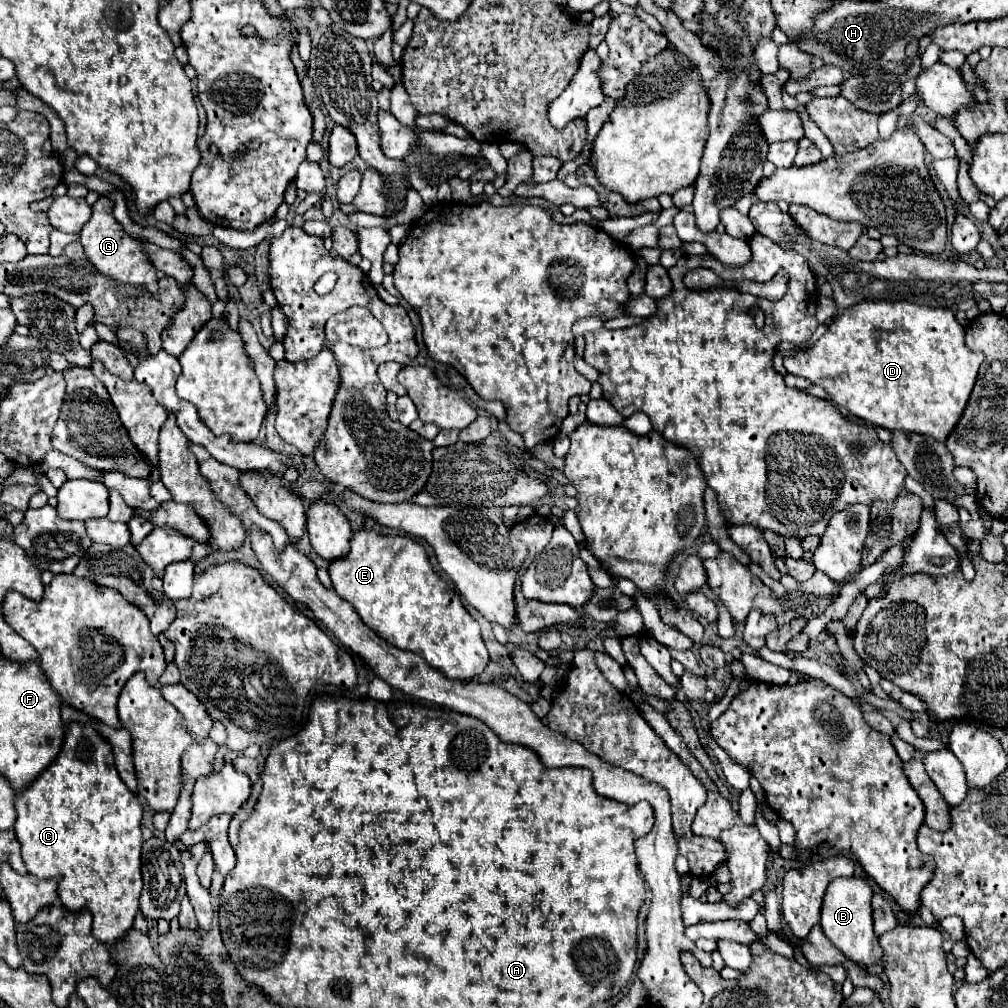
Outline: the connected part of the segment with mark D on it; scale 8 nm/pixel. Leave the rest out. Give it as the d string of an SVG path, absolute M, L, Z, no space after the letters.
M860 302L860 306L850 306L842 314L836 314L812 348L784 358L790 374L804 376L822 386L830 394L830 400L848 414L888 430L928 434L938 442L948 438L962 416L982 362L984 354L976 354L964 346L964 326L952 310L932 310L928 306L912 306L912 302Z

